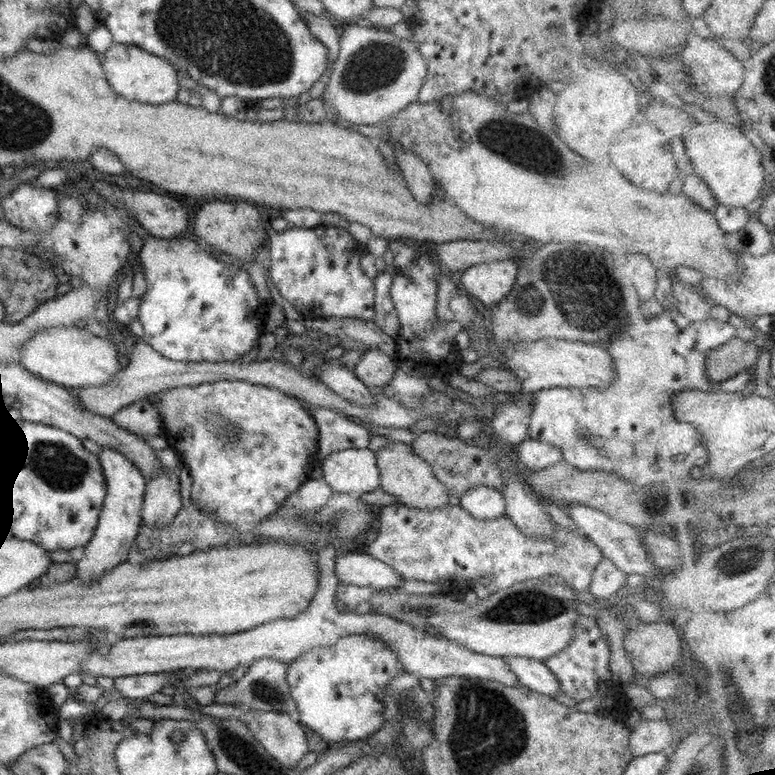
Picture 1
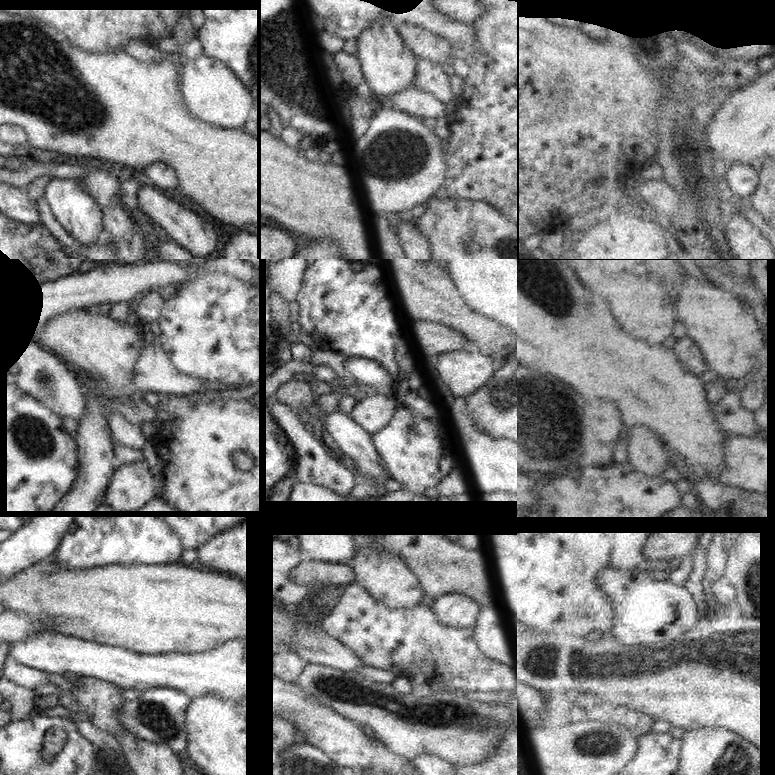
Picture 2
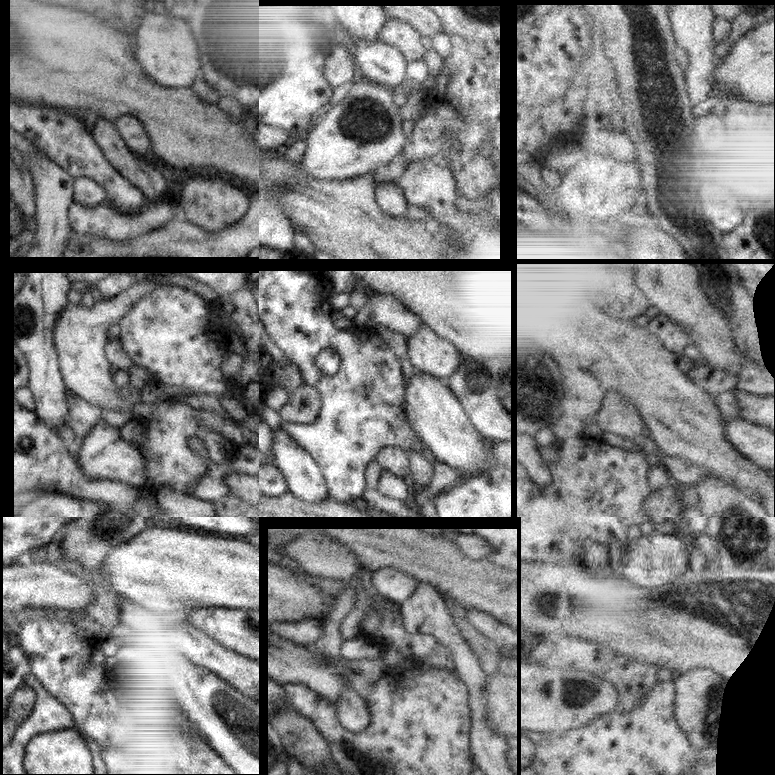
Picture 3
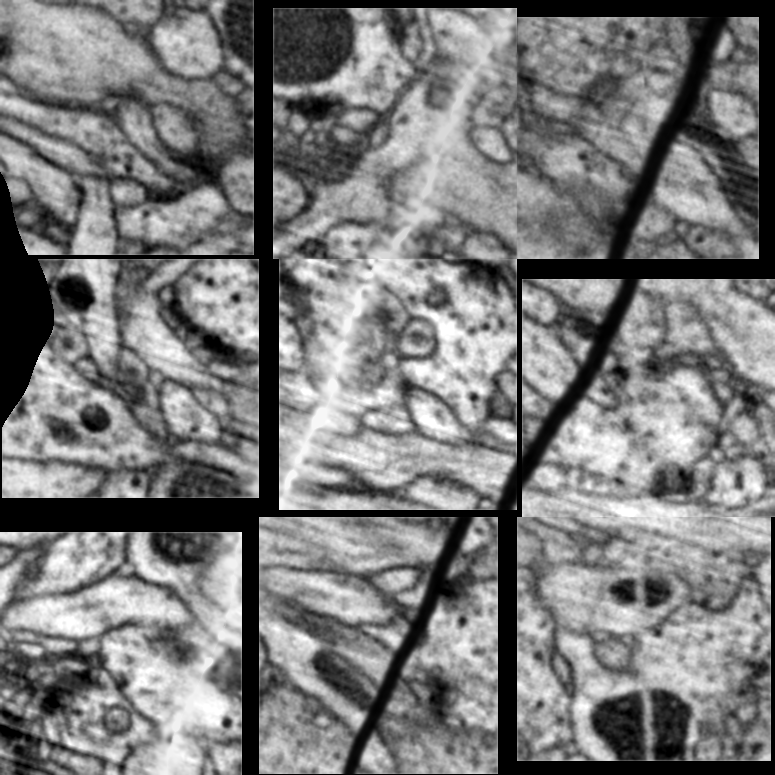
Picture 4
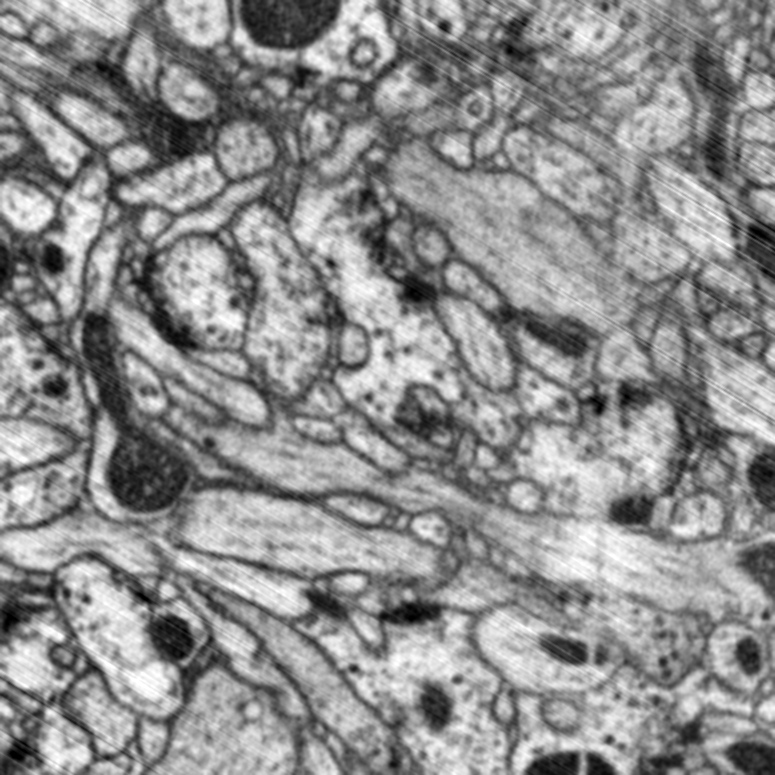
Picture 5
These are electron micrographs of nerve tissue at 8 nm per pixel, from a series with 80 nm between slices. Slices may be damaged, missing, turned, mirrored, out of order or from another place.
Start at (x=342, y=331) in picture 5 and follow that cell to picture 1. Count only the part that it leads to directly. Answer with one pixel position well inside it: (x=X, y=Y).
(x=375, y=369)

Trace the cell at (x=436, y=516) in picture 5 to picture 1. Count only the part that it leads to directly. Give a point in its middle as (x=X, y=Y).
(x=483, y=502)

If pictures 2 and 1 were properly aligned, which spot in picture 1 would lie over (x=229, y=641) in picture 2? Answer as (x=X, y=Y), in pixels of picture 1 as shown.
(x=316, y=600)

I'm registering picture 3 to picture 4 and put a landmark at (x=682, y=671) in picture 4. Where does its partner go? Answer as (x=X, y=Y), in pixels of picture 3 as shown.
(x=588, y=774)

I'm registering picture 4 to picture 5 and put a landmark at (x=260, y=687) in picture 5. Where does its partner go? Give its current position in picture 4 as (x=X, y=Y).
(x=330, y=693)

